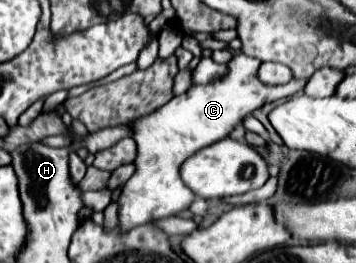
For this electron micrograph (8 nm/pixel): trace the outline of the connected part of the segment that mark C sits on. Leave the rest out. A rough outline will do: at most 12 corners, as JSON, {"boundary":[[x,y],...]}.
{"boundary":[[261,61],[191,87],[133,123],[137,171],[119,225],[177,217],[195,201],[181,165],[245,115],[307,81],[261,85]]}

